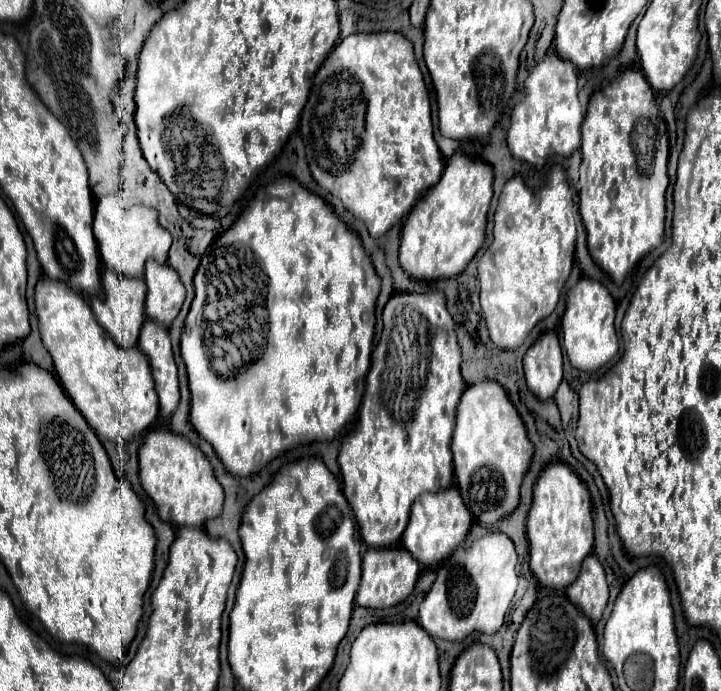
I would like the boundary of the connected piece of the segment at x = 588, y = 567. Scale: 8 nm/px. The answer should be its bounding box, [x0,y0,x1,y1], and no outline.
[567,554,609,622]

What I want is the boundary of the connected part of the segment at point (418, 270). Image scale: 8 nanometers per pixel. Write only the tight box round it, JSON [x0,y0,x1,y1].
[399,152,493,280]

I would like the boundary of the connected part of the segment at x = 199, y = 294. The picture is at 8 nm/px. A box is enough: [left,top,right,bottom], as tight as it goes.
[181,178,379,478]

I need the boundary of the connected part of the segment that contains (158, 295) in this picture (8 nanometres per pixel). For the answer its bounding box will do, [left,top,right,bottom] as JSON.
[145,260,185,328]

